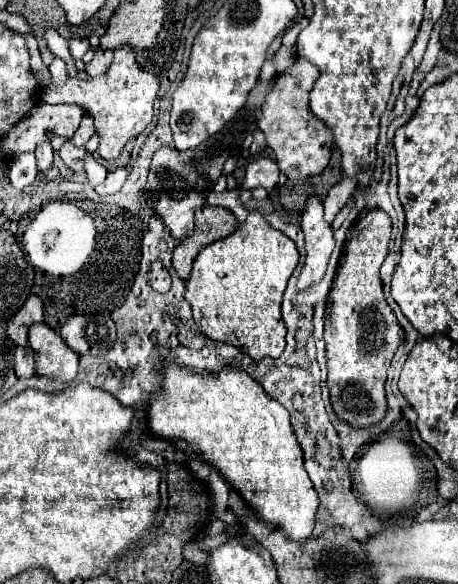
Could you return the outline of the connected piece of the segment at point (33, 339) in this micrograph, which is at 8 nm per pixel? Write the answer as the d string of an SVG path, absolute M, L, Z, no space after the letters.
M34 324L28 330L28 344L36 354L36 374L72 382L78 370L78 352L70 350L48 324Z

